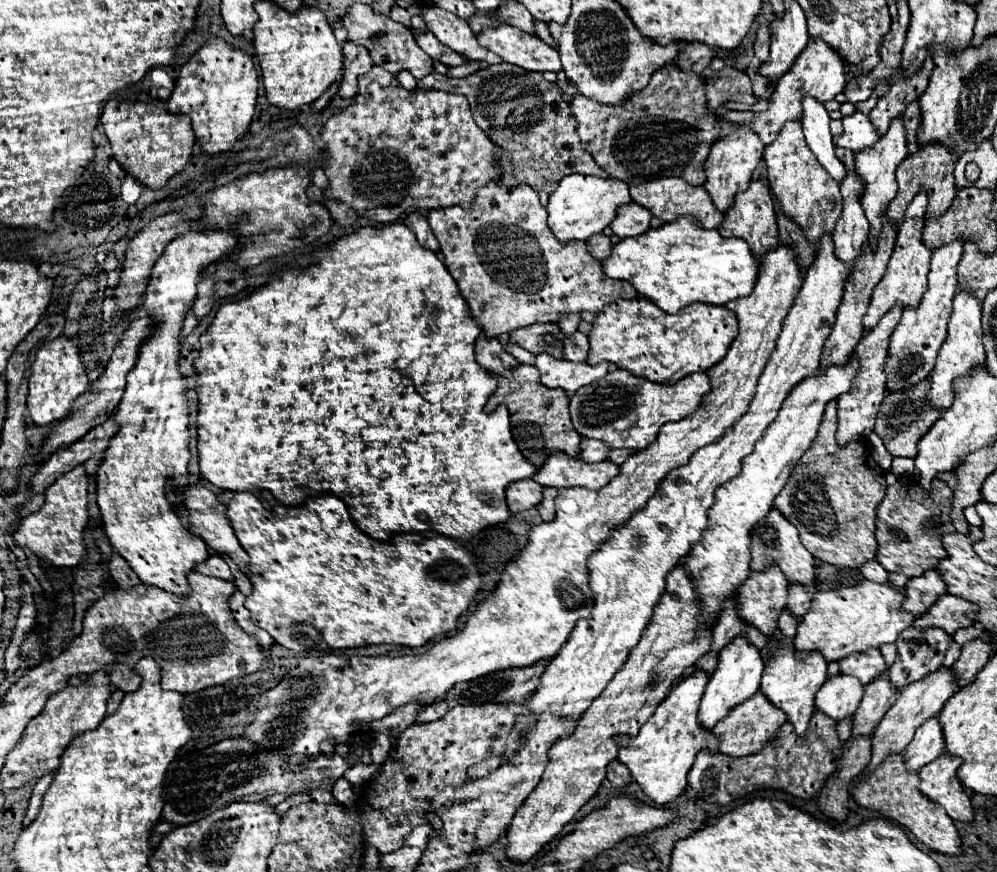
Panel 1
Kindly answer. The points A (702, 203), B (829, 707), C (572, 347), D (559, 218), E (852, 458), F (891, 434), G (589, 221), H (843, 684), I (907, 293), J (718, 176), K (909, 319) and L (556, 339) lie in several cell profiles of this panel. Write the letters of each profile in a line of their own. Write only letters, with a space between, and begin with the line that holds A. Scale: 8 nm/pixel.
A
B H
C
D G
E
F
I
J
K
L

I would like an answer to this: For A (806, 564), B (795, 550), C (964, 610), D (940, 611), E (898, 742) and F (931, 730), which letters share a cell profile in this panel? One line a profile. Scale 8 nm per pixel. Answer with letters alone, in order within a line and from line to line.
A B
C D
E
F

